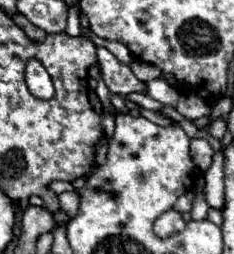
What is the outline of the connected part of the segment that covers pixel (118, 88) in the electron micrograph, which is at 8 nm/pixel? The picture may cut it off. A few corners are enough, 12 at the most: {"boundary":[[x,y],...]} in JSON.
{"boundary":[[98,48],[102,80],[114,94],[142,92],[130,66]]}

